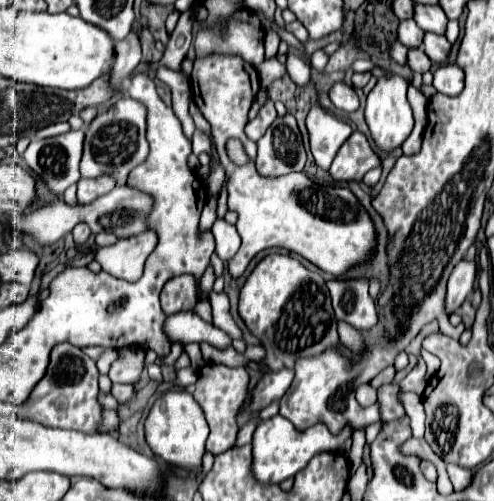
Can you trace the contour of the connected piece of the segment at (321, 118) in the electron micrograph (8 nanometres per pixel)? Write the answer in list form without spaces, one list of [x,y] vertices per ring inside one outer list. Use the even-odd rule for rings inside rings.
[[[314,105],[306,117],[306,129],[310,135],[310,151],[320,169],[328,171],[338,149],[350,137],[352,129],[348,123]]]

